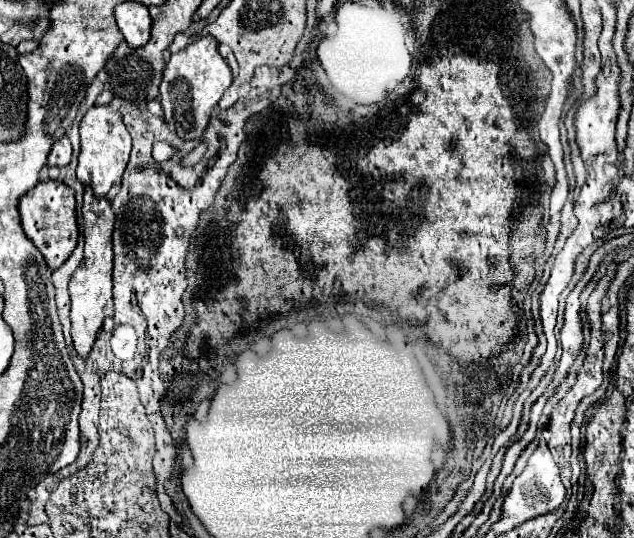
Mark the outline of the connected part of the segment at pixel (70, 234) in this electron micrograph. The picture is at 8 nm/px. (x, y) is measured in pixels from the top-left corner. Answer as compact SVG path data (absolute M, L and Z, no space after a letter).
M52 179L42 181L34 189L30 189L26 195L22 195L22 201L18 203L18 211L20 211L22 229L26 237L42 253L42 257L48 263L48 269L56 271L70 257L78 241L74 189L70 189L62 181L52 181Z

